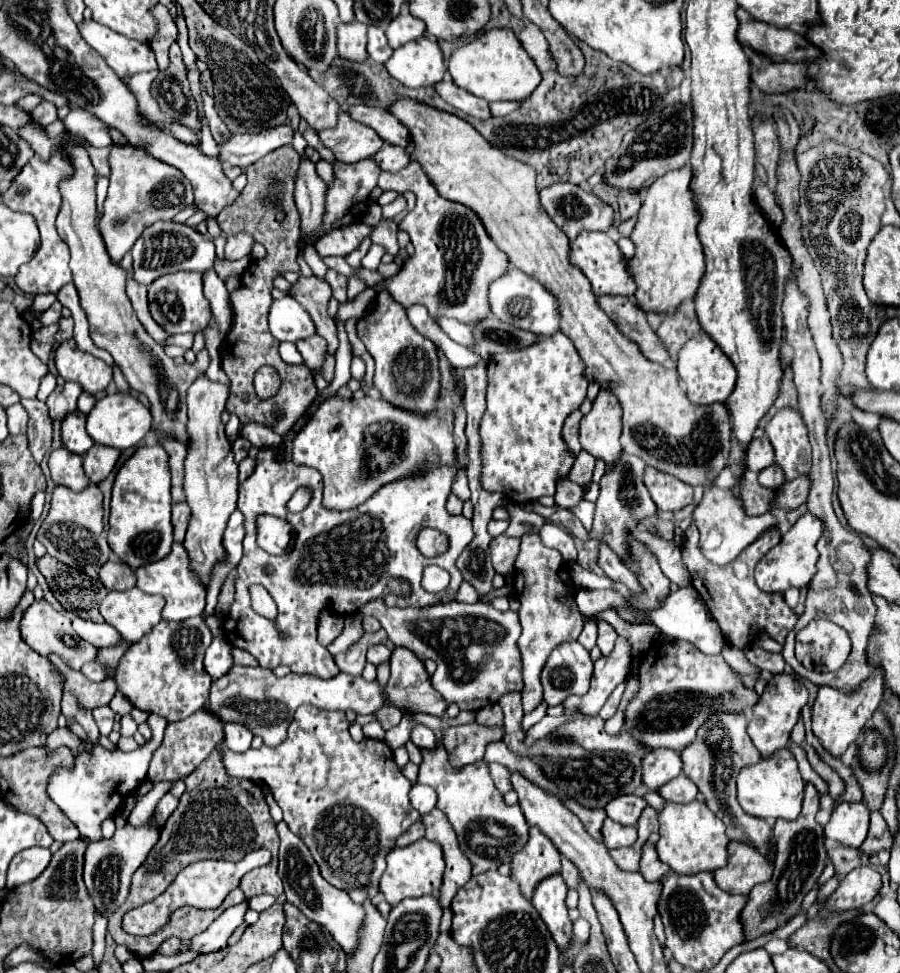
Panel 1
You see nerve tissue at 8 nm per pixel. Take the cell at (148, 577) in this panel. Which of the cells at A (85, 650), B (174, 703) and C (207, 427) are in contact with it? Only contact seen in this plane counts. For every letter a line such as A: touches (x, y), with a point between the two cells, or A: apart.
A: apart
B: touches (181, 620)
C: touches (190, 569)

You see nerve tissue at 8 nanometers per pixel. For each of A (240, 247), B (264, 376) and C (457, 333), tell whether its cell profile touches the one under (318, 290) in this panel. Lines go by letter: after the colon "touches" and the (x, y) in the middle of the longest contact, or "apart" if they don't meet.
A: apart
B: apart
C: apart

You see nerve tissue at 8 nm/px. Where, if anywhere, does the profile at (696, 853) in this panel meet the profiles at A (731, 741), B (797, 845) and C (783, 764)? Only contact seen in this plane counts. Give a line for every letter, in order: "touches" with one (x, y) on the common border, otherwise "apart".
A: touches (718, 818)
B: apart
C: apart

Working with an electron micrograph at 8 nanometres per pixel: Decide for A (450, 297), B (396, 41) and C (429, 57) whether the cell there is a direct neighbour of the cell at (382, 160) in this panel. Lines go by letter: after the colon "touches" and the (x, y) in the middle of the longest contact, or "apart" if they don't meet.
A: touches (396, 171)
B: apart
C: apart

